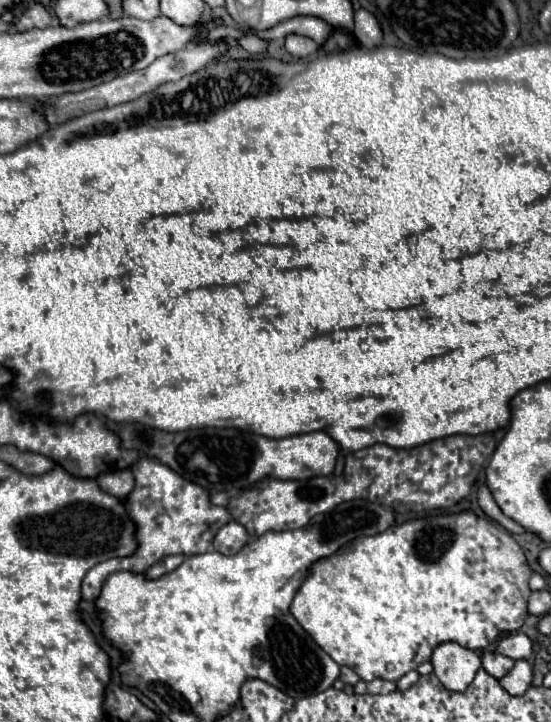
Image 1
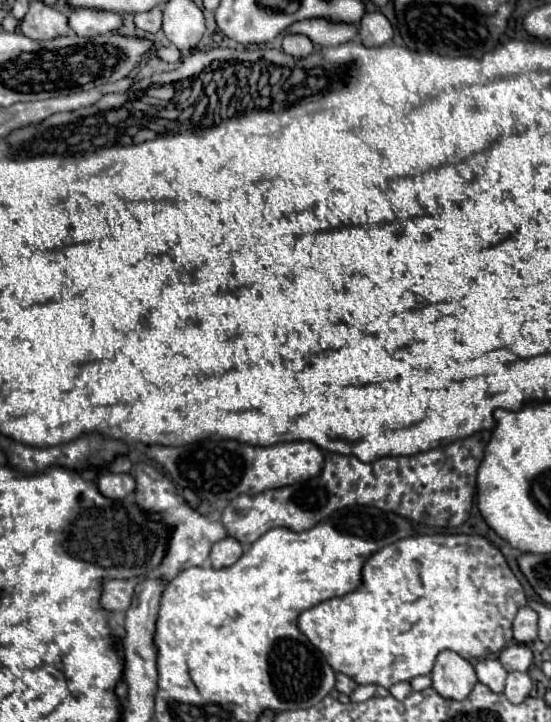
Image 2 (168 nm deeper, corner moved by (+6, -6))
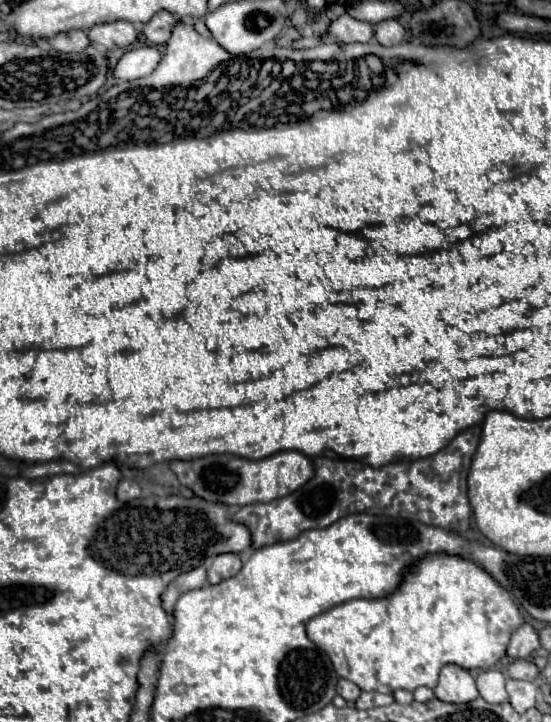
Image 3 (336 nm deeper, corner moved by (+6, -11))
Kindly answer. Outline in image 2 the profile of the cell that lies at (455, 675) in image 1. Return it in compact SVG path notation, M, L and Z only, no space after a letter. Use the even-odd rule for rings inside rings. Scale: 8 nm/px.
M442 651L430 673L432 687L446 699L462 701L476 685L474 667L454 651Z

